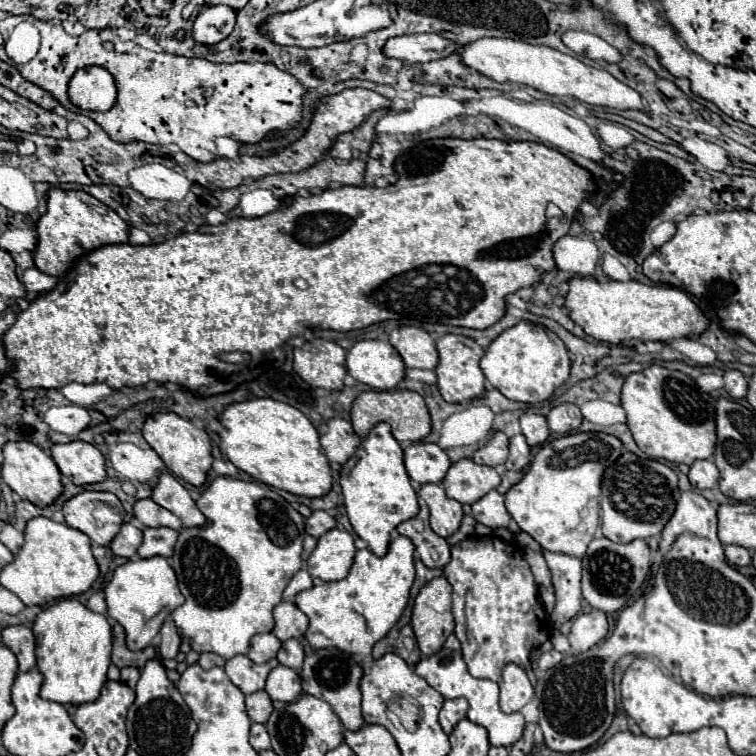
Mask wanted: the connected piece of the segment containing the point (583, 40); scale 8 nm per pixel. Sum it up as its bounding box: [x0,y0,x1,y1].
[562,31,622,63]

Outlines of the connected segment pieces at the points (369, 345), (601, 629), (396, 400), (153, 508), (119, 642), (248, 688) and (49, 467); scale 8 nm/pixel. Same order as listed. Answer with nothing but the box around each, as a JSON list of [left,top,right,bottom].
[[346,339,406,389],[568,611,608,653],[352,391,430,441],[134,499,182,531],[108,617,156,669],[224,655,272,695],[2,441,62,507]]

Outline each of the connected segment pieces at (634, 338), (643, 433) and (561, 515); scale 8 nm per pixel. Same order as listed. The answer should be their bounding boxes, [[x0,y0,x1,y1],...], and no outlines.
[[564,277,710,347],[622,365,716,465],[504,433,622,557]]

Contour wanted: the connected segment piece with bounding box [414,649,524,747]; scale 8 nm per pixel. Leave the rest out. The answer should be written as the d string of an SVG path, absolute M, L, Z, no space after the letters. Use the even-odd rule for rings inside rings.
M440 649L438 653L430 655L430 657L422 657L416 665L414 665L414 673L424 677L428 681L430 687L434 687L438 693L442 693L442 697L446 699L456 699L456 697L464 697L470 703L468 709L468 719L476 725L482 725L488 731L488 739L490 745L512 745L522 737L524 731L524 717L520 713L512 713L506 715L500 711L498 707L498 684L488 679L476 679L468 673L468 667L462 659L460 651L452 651L452 649Z

